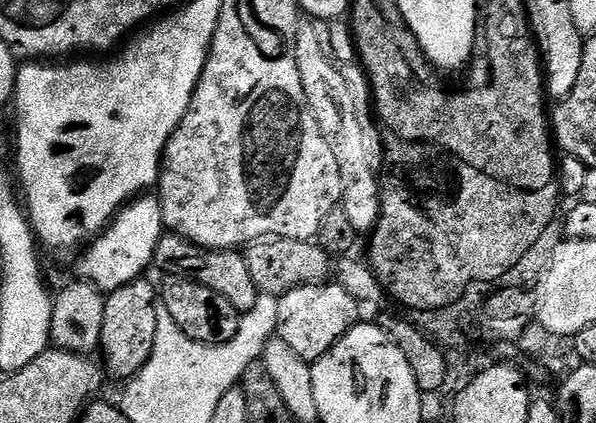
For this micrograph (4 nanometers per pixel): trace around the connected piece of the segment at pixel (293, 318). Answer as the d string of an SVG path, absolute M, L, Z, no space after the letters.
M317 283L291 289L280 296L276 336L282 339L304 361L314 363L322 359L361 320L361 302L355 301L340 285Z

